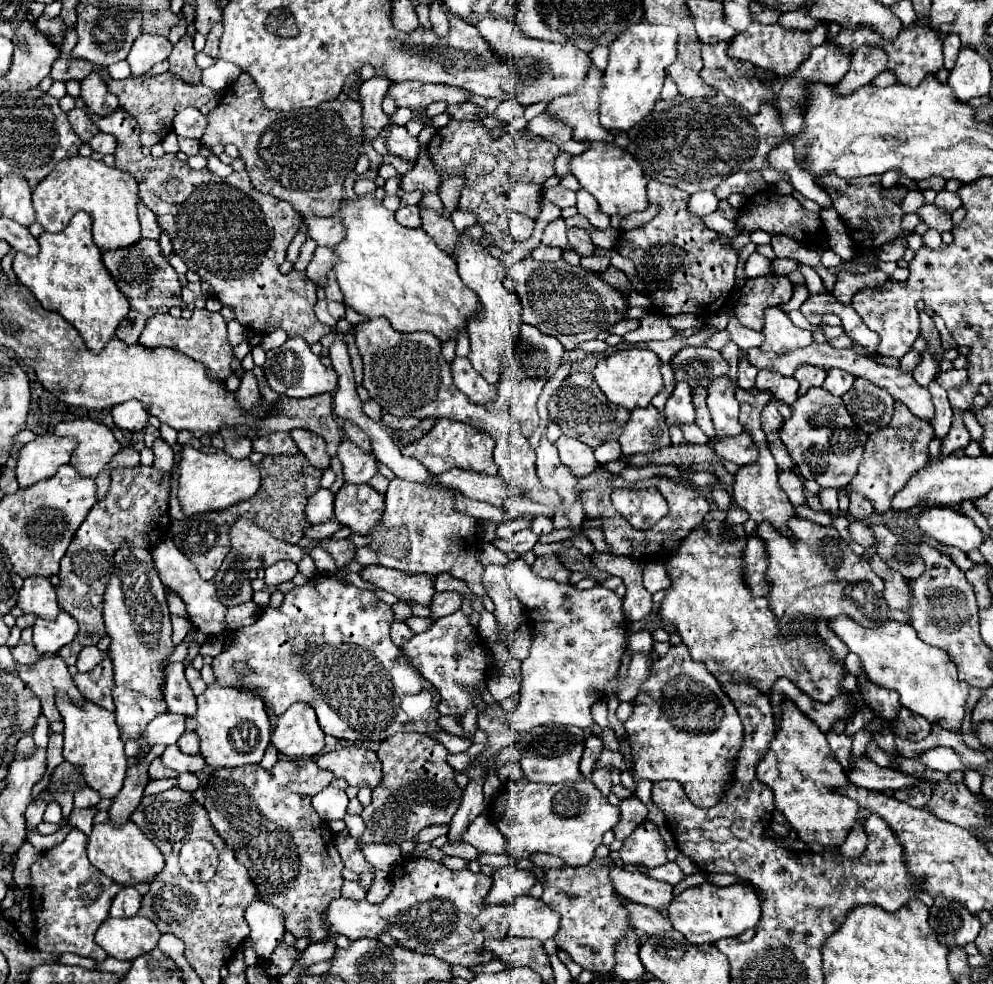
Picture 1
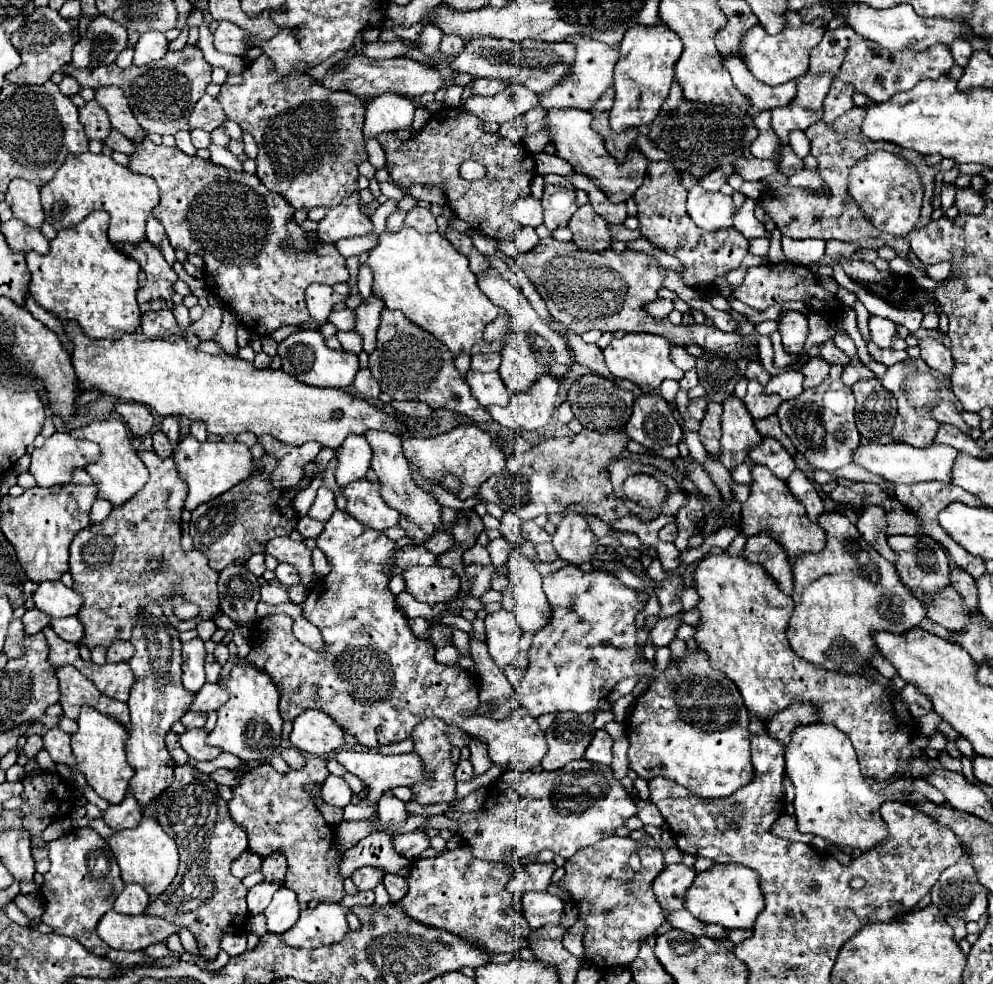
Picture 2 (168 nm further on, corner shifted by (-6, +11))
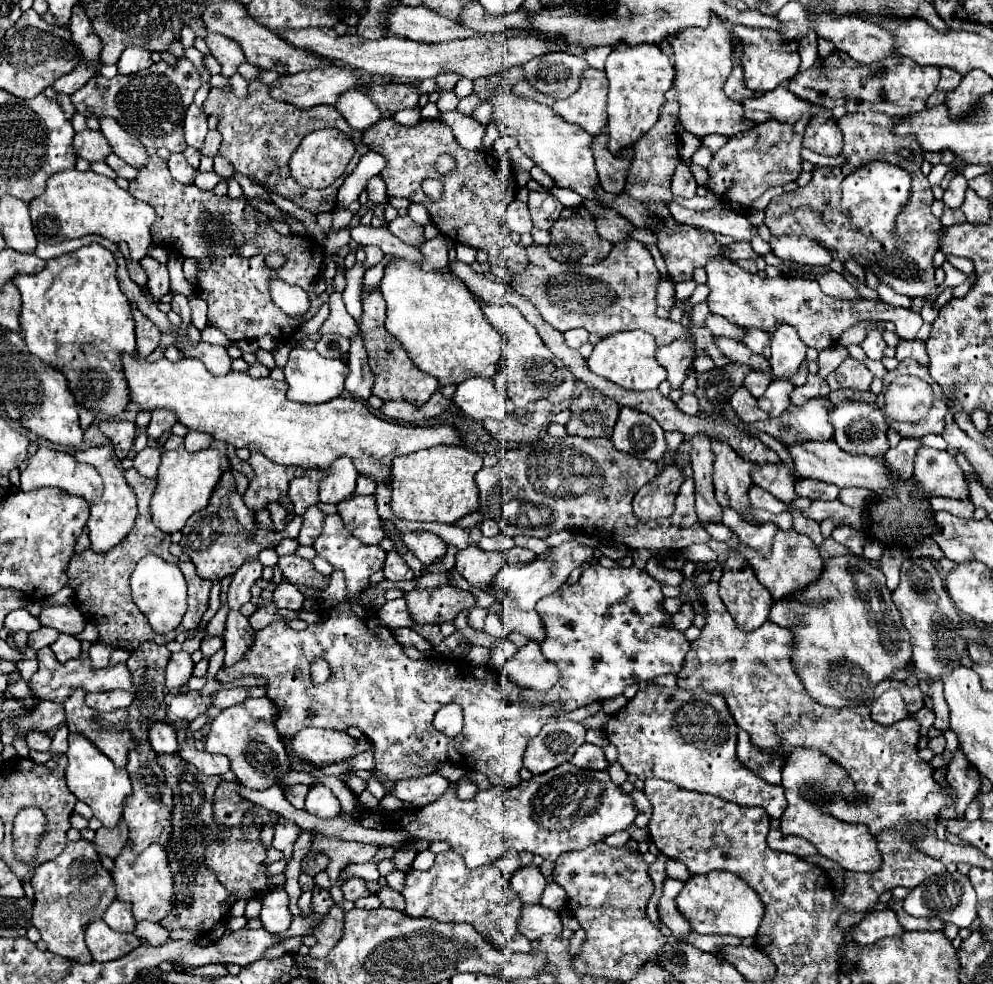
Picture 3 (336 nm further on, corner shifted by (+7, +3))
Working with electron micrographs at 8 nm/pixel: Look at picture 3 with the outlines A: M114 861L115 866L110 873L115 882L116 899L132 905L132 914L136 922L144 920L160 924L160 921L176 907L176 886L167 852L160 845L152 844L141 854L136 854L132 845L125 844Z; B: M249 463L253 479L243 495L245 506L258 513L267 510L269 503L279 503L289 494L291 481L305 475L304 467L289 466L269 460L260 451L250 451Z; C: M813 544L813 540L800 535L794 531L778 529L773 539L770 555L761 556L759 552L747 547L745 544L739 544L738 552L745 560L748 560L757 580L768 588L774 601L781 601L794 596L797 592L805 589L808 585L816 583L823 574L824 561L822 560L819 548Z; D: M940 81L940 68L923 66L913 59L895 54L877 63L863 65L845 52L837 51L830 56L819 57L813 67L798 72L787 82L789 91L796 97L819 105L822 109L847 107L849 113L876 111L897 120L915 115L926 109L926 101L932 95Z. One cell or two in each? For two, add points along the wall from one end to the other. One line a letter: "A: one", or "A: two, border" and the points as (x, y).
A: one
B: one
C: one
D: one

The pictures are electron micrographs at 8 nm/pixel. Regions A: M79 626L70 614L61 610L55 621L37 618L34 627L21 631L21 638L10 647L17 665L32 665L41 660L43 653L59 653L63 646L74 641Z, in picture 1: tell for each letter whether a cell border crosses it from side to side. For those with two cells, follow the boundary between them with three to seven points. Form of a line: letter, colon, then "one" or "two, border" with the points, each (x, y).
A: two, border (32, 627), (32, 642), (41, 654)

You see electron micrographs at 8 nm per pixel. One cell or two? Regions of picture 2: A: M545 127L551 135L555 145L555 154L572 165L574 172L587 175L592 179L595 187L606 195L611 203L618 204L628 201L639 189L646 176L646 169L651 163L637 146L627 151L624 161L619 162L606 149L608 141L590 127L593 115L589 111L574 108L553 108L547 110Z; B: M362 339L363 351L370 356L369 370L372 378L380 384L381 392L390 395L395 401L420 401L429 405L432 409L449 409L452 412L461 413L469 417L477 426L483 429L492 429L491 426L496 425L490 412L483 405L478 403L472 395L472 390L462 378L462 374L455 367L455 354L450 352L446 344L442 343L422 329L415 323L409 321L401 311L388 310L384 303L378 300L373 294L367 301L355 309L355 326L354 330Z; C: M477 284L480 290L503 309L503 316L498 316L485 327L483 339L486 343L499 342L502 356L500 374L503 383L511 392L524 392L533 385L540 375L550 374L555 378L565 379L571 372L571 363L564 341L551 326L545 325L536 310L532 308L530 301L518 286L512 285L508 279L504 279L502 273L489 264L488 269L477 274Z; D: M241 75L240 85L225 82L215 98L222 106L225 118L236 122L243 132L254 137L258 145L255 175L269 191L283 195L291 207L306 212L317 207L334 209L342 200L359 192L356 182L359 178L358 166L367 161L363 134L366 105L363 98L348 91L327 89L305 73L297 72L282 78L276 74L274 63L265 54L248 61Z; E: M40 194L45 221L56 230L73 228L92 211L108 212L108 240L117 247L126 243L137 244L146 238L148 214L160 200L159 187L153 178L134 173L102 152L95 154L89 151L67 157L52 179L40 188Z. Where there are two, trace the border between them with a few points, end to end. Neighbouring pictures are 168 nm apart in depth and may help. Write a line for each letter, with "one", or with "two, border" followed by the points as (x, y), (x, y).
A: one
B: two, border (384, 307), (380, 312), (374, 349), (369, 355)
C: one
D: one
E: one

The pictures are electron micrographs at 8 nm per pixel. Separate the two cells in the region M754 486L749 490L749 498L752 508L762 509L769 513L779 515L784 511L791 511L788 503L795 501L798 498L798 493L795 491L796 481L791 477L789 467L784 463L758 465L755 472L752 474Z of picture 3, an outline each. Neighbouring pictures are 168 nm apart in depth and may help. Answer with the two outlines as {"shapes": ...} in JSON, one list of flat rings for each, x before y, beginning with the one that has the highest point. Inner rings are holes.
{"shapes":[[[784,463,758,465,752,474,754,485,758,485,771,496,786,504,795,501,798,493,795,491,796,481,791,477,789,467]],[[754,485,748,494,752,508,762,509,775,515,779,515,784,511,791,511,789,505,779,501,775,496,771,496,768,491,764,491,758,485]]]}

